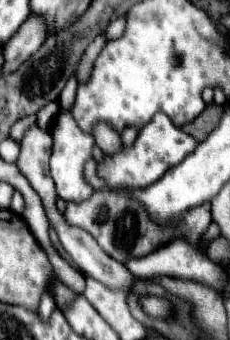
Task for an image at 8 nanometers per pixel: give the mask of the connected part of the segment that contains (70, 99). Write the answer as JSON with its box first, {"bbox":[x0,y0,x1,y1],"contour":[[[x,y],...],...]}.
{"bbox":[60,74,78,112],"contour":[[[72,74],[60,93],[60,112],[72,109],[76,96],[77,87],[78,82],[76,80],[76,76],[75,74]]]}

